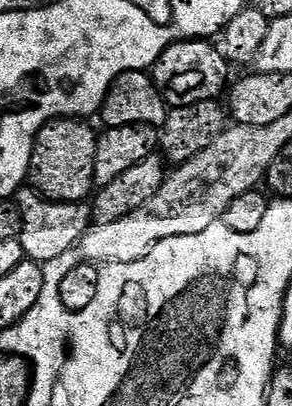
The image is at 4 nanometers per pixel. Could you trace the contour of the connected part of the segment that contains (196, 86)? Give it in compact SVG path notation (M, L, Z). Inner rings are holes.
M207 39L176 41L157 59L157 63L153 67L155 86L157 91L161 91L168 106L189 107L193 103L222 98L222 93L224 96L225 90L232 80L232 66L222 48L215 46L214 49L211 45L213 45L212 42Z

